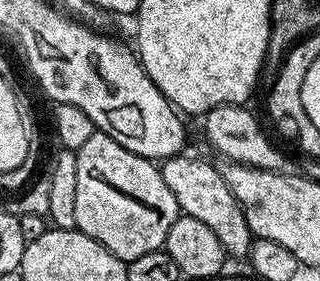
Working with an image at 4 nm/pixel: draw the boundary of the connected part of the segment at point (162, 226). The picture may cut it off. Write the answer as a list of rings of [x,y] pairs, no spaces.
[[[93,130],[86,145],[82,145],[75,153],[78,161],[78,202],[74,204],[76,230],[89,235],[94,241],[110,249],[110,253],[125,261],[161,250],[170,233],[170,225],[174,225],[181,210],[176,204],[174,193],[170,193],[170,185],[162,181],[159,166],[138,153],[130,153],[130,149],[118,145],[114,137],[97,130]]]

